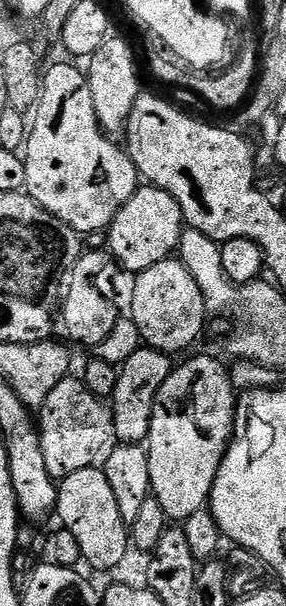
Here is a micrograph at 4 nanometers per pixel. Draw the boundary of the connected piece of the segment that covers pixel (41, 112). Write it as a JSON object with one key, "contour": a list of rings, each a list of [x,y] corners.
{"contour":[[[74,62],[71,63],[55,63],[52,67],[50,64],[44,70],[39,104],[30,116],[25,144],[25,191],[32,201],[45,208],[54,219],[69,225],[80,236],[88,237],[94,231],[106,232],[125,201],[129,201],[129,197],[139,190],[141,176],[126,150],[120,144],[118,147],[115,144],[118,142],[112,141],[99,130],[99,118],[93,109],[91,80],[74,67]]]}

